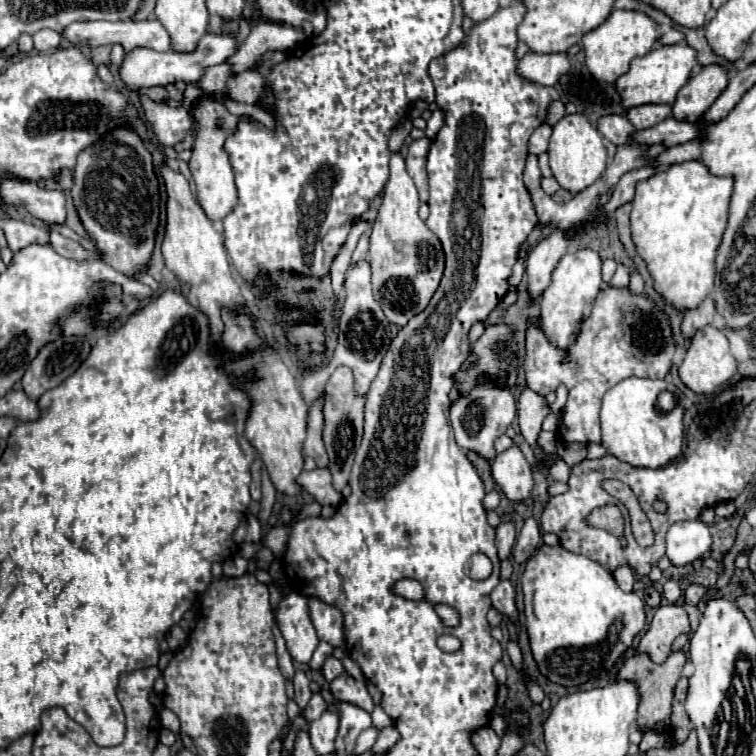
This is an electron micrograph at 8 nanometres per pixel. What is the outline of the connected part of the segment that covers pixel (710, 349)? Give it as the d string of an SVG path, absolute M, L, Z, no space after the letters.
M707 325L705 329L699 329L687 349L687 355L679 367L679 379L695 393L711 395L715 393L723 383L727 383L737 371L737 361L729 353L729 341L723 331Z

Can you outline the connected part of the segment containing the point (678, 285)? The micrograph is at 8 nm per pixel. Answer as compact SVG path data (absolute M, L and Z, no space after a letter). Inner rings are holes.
M685 161L681 165L671 165L665 173L657 173L649 181L637 185L631 211L631 235L637 253L647 265L647 271L653 277L653 287L661 299L675 307L677 311L687 311L699 307L703 299L713 293L715 277L715 253L721 243L721 233L725 231L729 201L733 193L731 177L715 177L701 161Z

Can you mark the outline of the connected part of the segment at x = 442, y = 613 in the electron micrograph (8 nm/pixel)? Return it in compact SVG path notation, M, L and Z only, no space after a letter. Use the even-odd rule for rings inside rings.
M441 603L435 605L435 610L447 627L456 627L459 624L459 615L453 608Z

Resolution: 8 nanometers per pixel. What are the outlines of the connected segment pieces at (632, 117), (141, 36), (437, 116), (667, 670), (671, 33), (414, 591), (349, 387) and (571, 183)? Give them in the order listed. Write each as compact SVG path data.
M639 105L627 111L627 119L635 129L647 129L671 115L669 105Z
M147 19L141 23L131 21L79 21L71 23L61 35L65 41L75 47L95 49L107 43L121 43L125 51L135 49L137 45L149 45L157 51L171 51L169 33L157 19Z
M437 109L432 112L430 119L427 121L425 128L425 134L428 138L433 139L444 125L445 114L441 109Z
M671 653L669 659L661 665L653 665L653 661L649 661L649 657L645 655L635 655L629 657L623 667L619 669L615 679L625 679L625 681L633 681L637 685L639 691L639 709L637 709L637 727L645 729L645 727L653 727L655 723L667 719L671 715L671 701L673 701L673 689L677 679L681 677L681 671L685 667L685 653Z
M669 29L665 31L661 37L659 37L659 45L675 45L675 43L683 43L685 41L685 35L679 31L679 29Z
M401 579L397 585L395 585L395 593L401 593L403 597L407 599L421 599L423 597L423 589L417 581L413 579Z
M337 367L335 369L335 373L331 375L331 379L327 381L325 393L327 393L327 403L323 407L323 415L325 415L323 441L325 441L327 455L329 455L329 471L333 475L333 487L335 487L335 491L341 491L349 483L355 451L361 445L365 399L359 397L353 391L353 375L351 375L349 367Z
M565 115L557 125L553 125L553 135L549 139L549 165L557 183L573 195L601 179L607 167L607 149L603 145L603 137L585 115Z

